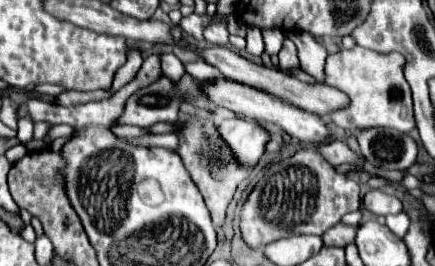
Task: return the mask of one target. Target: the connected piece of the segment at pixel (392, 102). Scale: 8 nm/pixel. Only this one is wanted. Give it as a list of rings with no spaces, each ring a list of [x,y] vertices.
[[[355,46],[351,50],[339,50],[327,58],[325,66],[325,82],[345,90],[351,104],[345,110],[337,110],[331,114],[333,124],[355,130],[355,128],[395,128],[399,132],[411,132],[415,128],[413,118],[413,102],[409,84],[403,76],[405,56],[399,52],[379,54],[373,50],[365,50]]]

